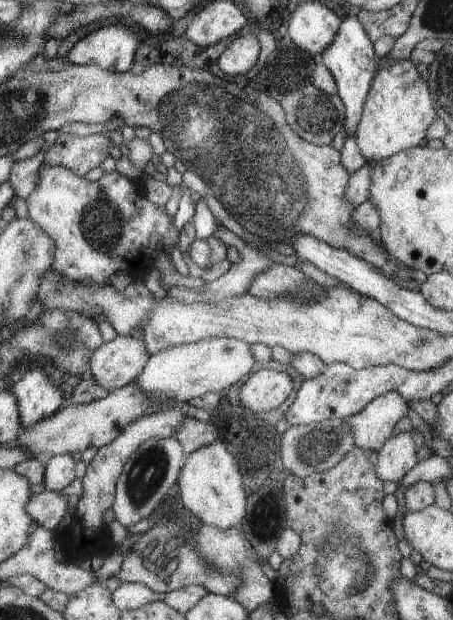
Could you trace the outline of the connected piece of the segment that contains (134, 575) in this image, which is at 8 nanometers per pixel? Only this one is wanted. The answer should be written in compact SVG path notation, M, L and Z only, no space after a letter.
M138 551L127 555L123 565L121 565L119 575L116 576L122 583L141 583L155 592L174 591L173 589L169 590L167 587L163 587L163 579L166 579L166 575L157 573L157 571L151 571L142 553Z

